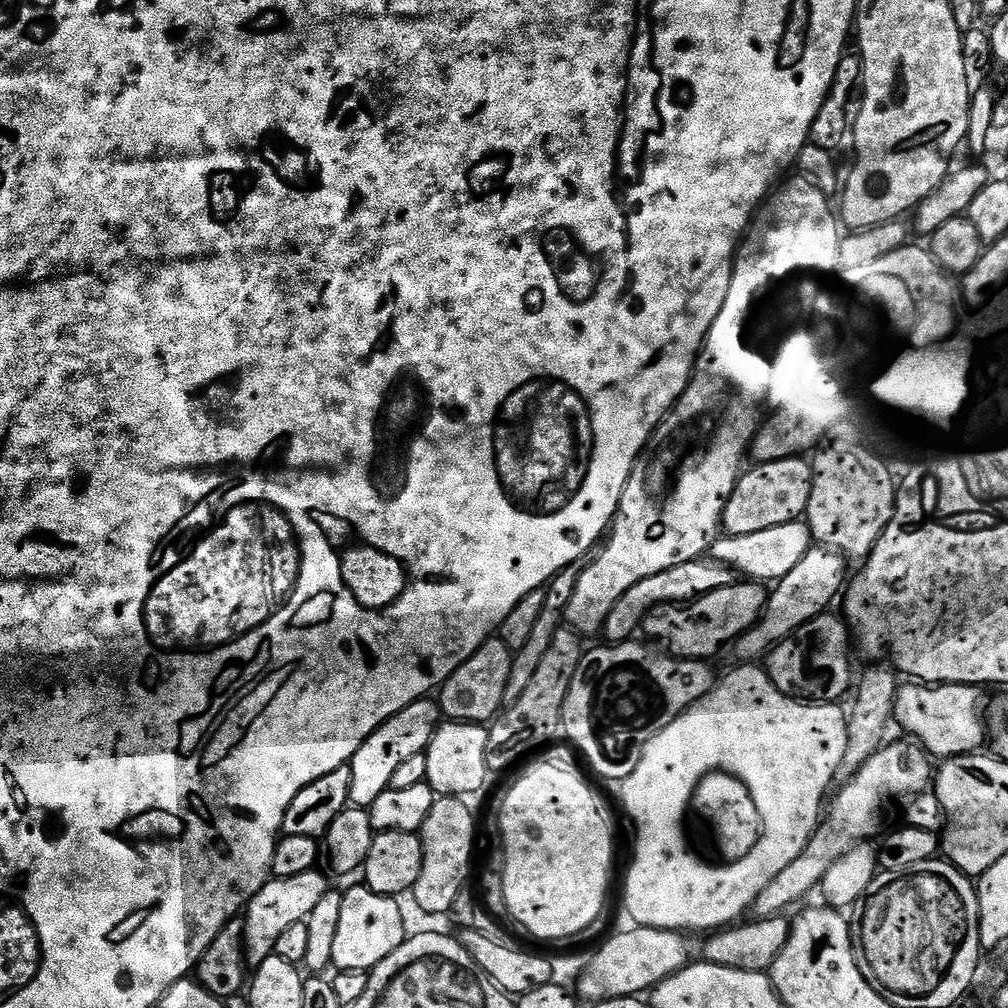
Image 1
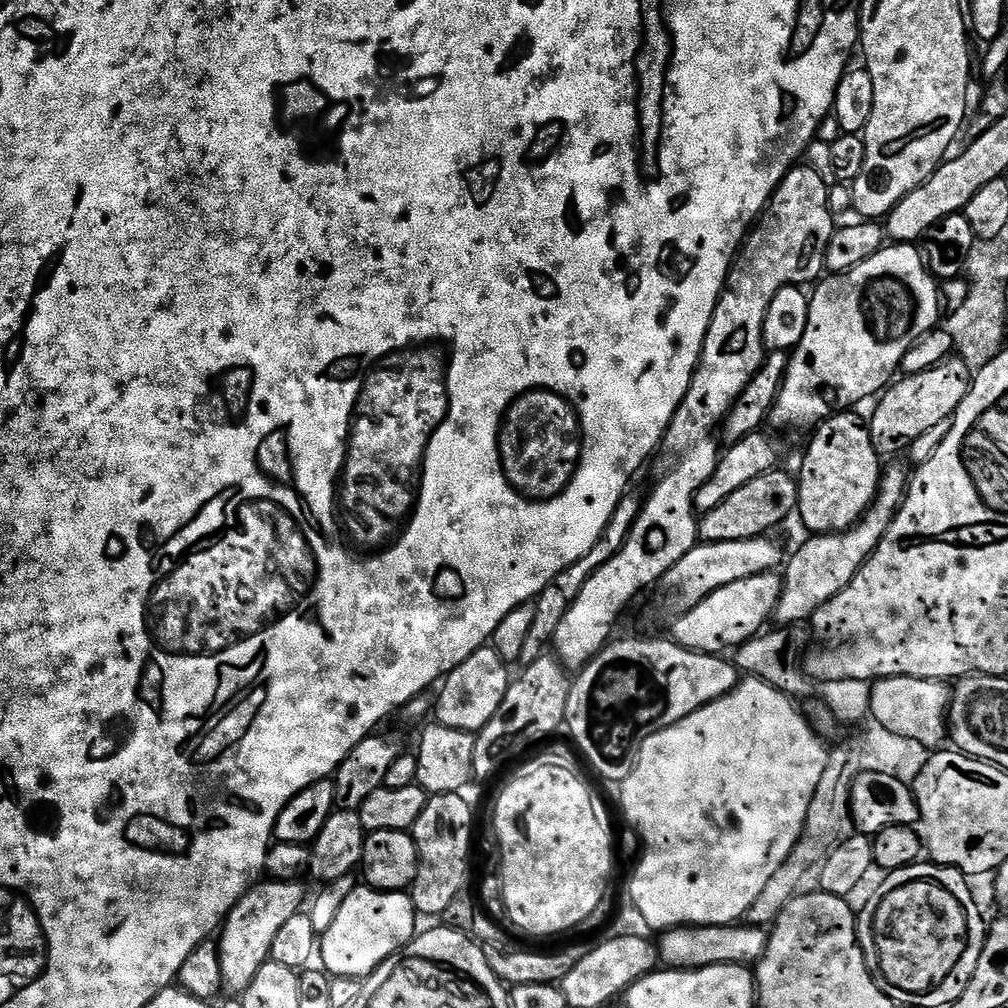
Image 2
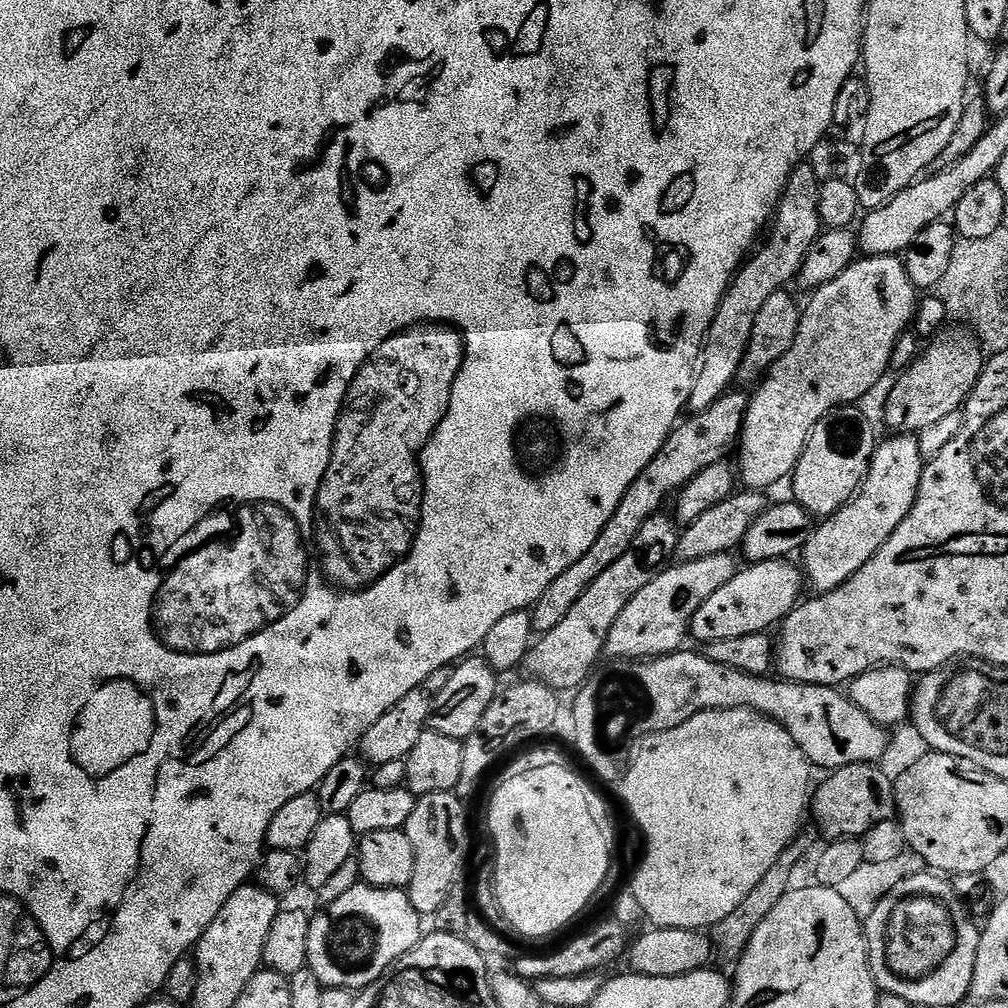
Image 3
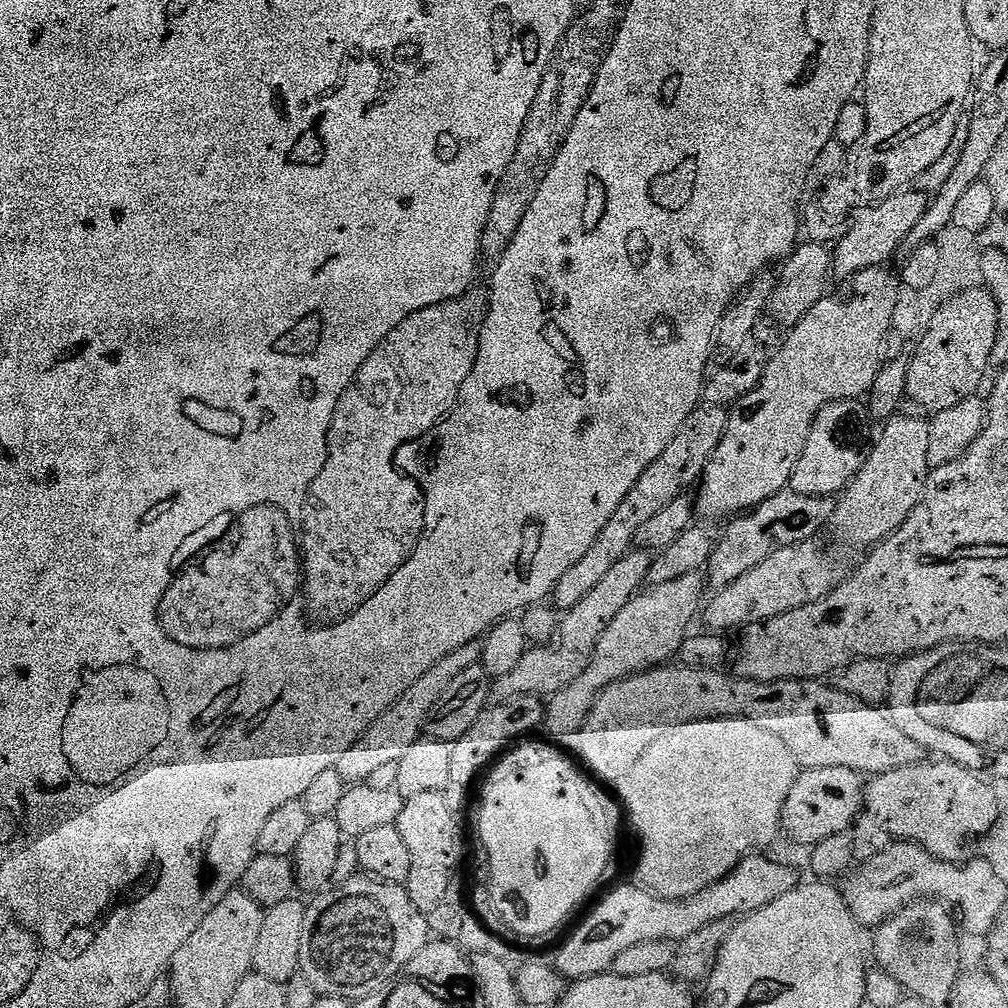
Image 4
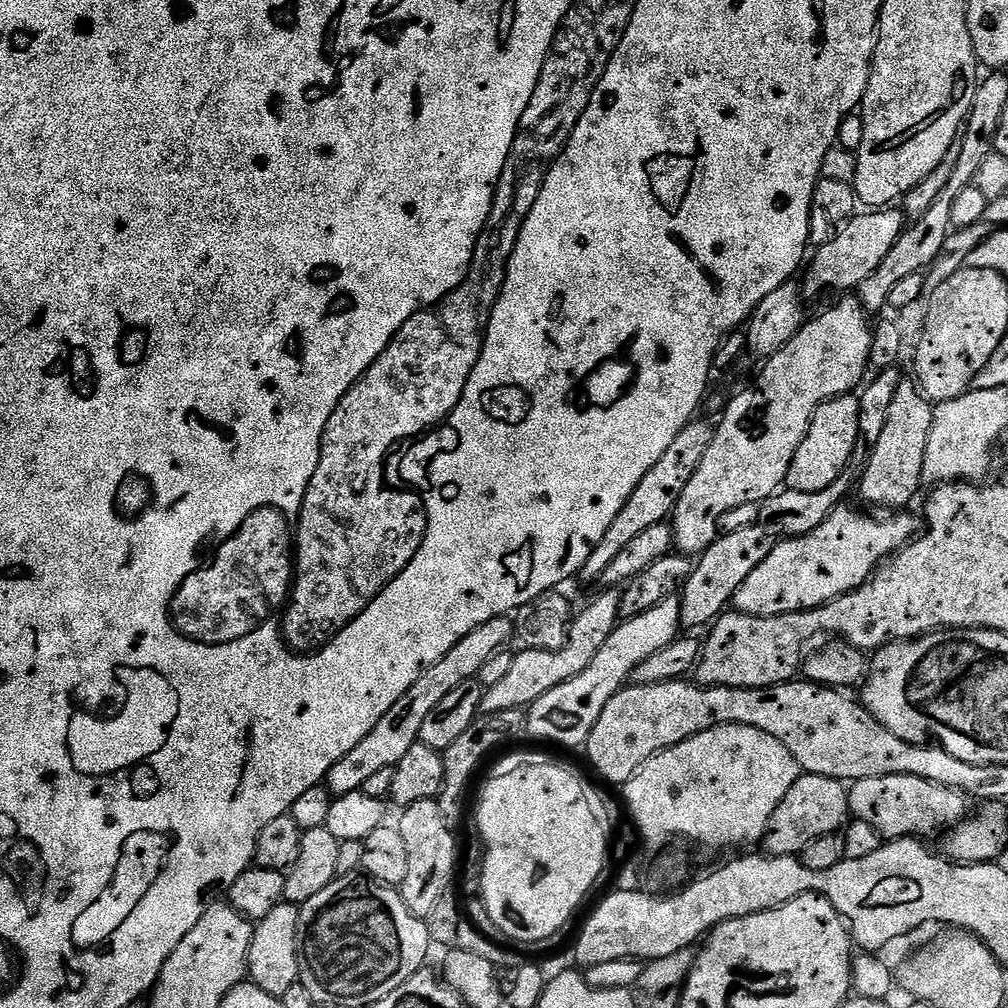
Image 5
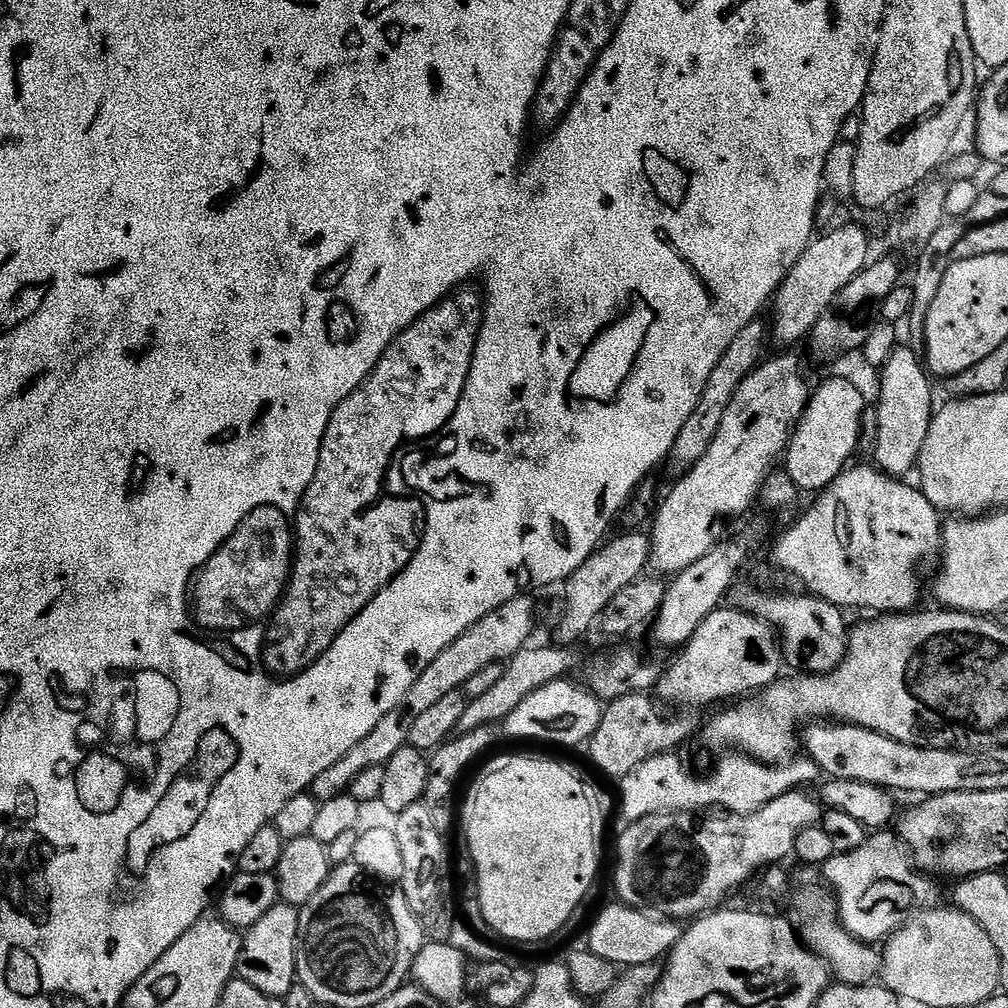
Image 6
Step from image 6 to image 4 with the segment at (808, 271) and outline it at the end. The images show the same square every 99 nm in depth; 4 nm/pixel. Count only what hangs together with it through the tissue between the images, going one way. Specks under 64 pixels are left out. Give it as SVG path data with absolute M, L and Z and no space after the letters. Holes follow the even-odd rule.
M915 190L900 192L897 196L885 195L879 202L864 206L855 213L834 248L834 272L837 277L851 278L867 268L887 265L888 259L903 249L906 238L926 214L929 197Z

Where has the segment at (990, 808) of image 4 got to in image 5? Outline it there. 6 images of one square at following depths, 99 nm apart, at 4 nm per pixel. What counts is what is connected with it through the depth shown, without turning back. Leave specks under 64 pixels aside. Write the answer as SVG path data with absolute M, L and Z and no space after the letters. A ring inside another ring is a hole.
M913 776L862 778L851 781L848 788L849 813L857 820L870 822L870 826L874 826L874 830L878 830L885 841L936 835L939 837L949 828L953 828L955 824L961 824L964 821L964 817L970 812L968 804L970 804L969 797L959 792L957 788L947 788L938 782L930 782L926 778L914 778Z

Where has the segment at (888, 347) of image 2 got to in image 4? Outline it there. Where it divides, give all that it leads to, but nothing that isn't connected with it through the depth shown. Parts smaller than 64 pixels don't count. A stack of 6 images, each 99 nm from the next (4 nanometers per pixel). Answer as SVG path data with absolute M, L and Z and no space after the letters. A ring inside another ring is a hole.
M881 266L859 272L847 281L848 289L841 296L825 296L787 333L784 344L782 340L766 366L759 386L729 411L726 434L718 450L714 450L714 458L710 458L704 479L698 485L700 496L695 497L695 502L701 517L727 521L751 512L762 502L785 491L792 483L794 466L798 466L798 458L802 458L802 450L806 450L810 430L821 410L839 400L854 400L870 392L881 370L885 340L893 331L896 308L902 300L901 285L888 270Z

